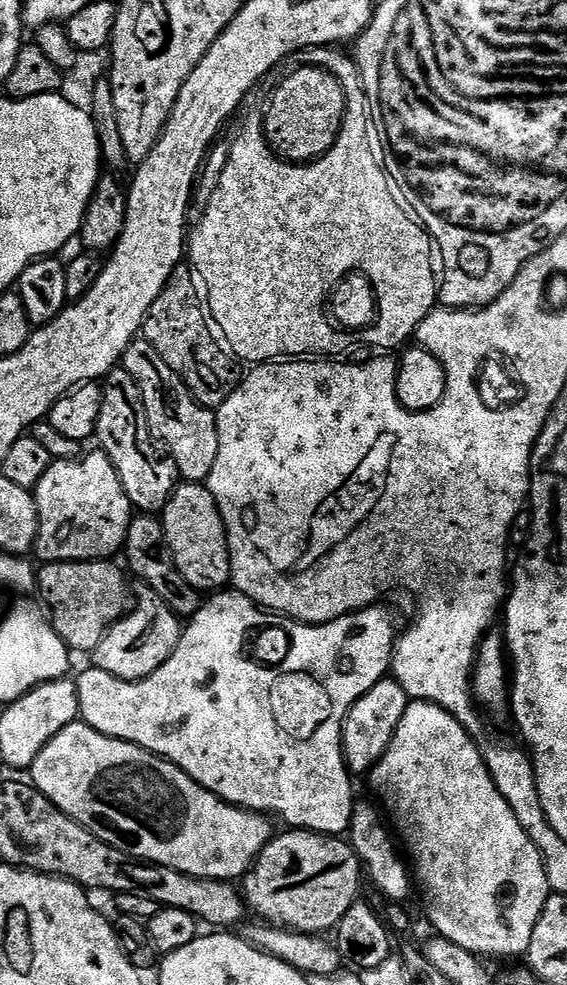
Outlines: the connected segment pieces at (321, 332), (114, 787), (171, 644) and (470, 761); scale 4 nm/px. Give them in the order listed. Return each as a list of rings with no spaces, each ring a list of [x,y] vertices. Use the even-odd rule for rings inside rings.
[[[335,47],[309,48],[306,56],[308,60],[314,62],[317,68],[324,68],[338,80],[345,92],[345,102],[347,112],[341,124],[341,131],[337,135],[337,140],[324,156],[313,160],[307,166],[290,166],[289,162],[281,159],[273,153],[269,144],[260,144],[256,136],[246,138],[246,146],[238,146],[236,160],[232,160],[232,168],[225,172],[222,168],[219,173],[224,175],[224,184],[220,184],[220,192],[216,194],[216,200],[207,200],[212,203],[212,208],[203,205],[202,218],[200,225],[191,229],[190,235],[186,240],[186,256],[193,268],[202,278],[208,287],[208,305],[212,311],[212,317],[216,325],[226,334],[228,347],[232,350],[232,355],[237,360],[248,366],[259,366],[269,362],[280,362],[285,358],[340,358],[344,352],[345,333],[337,329],[331,319],[326,315],[325,304],[336,284],[352,272],[360,272],[372,284],[372,290],[376,294],[378,305],[378,328],[368,330],[363,333],[362,339],[368,344],[373,344],[376,350],[392,350],[388,348],[403,349],[415,337],[418,326],[428,317],[438,304],[438,272],[432,269],[434,264],[434,245],[431,236],[424,229],[419,220],[410,215],[409,209],[398,199],[394,191],[394,185],[388,179],[388,173],[384,171],[384,147],[378,134],[378,126],[374,122],[372,107],[368,101],[368,95],[362,82],[360,67],[357,66],[355,59],[348,56],[344,50],[337,50]]]
[[[83,722],[66,726],[66,730],[54,734],[54,738],[50,738],[50,742],[46,742],[46,750],[42,750],[42,754],[38,754],[38,758],[34,758],[30,775],[32,775],[30,777],[32,787],[38,789],[46,798],[50,798],[50,802],[54,802],[54,806],[58,806],[58,810],[62,810],[67,816],[74,818],[74,822],[78,822],[83,828],[90,830],[98,838],[102,838],[102,842],[106,842],[134,858],[147,860],[149,864],[161,864],[167,868],[178,870],[182,874],[190,874],[198,878],[227,880],[229,882],[239,881],[254,867],[257,858],[264,853],[265,846],[270,843],[274,835],[273,821],[267,815],[249,812],[246,808],[236,808],[225,800],[219,800],[213,792],[206,790],[198,782],[194,782],[194,778],[190,778],[190,774],[183,772],[178,765],[148,752],[145,748],[139,748],[136,744],[110,738]]]
[[[147,586],[141,587],[141,592],[134,596],[134,603],[129,611],[119,620],[109,632],[98,642],[98,646],[90,654],[91,663],[98,670],[106,670],[106,674],[114,674],[114,678],[123,680],[144,680],[158,666],[174,654],[180,641],[182,631],[181,617],[154,594]]]
[[[413,700],[409,703],[406,714],[402,714],[402,722],[398,722],[394,742],[390,742],[386,754],[382,754],[379,762],[372,767],[370,779],[372,779],[373,790],[380,795],[379,803],[382,805],[383,811],[387,813],[390,820],[390,815],[392,815],[391,823],[394,828],[394,823],[396,823],[396,828],[400,831],[400,836],[404,839],[409,854],[412,855],[410,868],[414,873],[415,883],[417,880],[421,890],[424,891],[424,908],[428,911],[429,922],[436,927],[435,931],[441,936],[450,938],[450,942],[455,942],[457,946],[462,946],[462,950],[470,950],[475,956],[481,958],[489,958],[488,956],[523,957],[530,946],[530,934],[534,934],[534,926],[550,895],[546,870],[538,846],[534,846],[534,842],[530,842],[530,834],[526,834],[526,830],[522,830],[522,822],[518,822],[514,810],[510,810],[510,802],[506,802],[506,798],[498,790],[498,786],[486,766],[484,755],[480,753],[480,745],[474,737],[450,713],[442,710],[442,706],[431,704],[425,700]]]

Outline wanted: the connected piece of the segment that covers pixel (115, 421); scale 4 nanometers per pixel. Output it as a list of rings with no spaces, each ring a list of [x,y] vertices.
[[[117,366],[103,377],[102,414],[98,414],[95,439],[100,440],[99,451],[105,452],[118,470],[122,490],[130,498],[133,509],[140,514],[160,514],[168,506],[168,499],[178,487],[180,471],[171,456],[157,444],[148,428],[146,406],[138,382],[130,378],[123,366]]]

